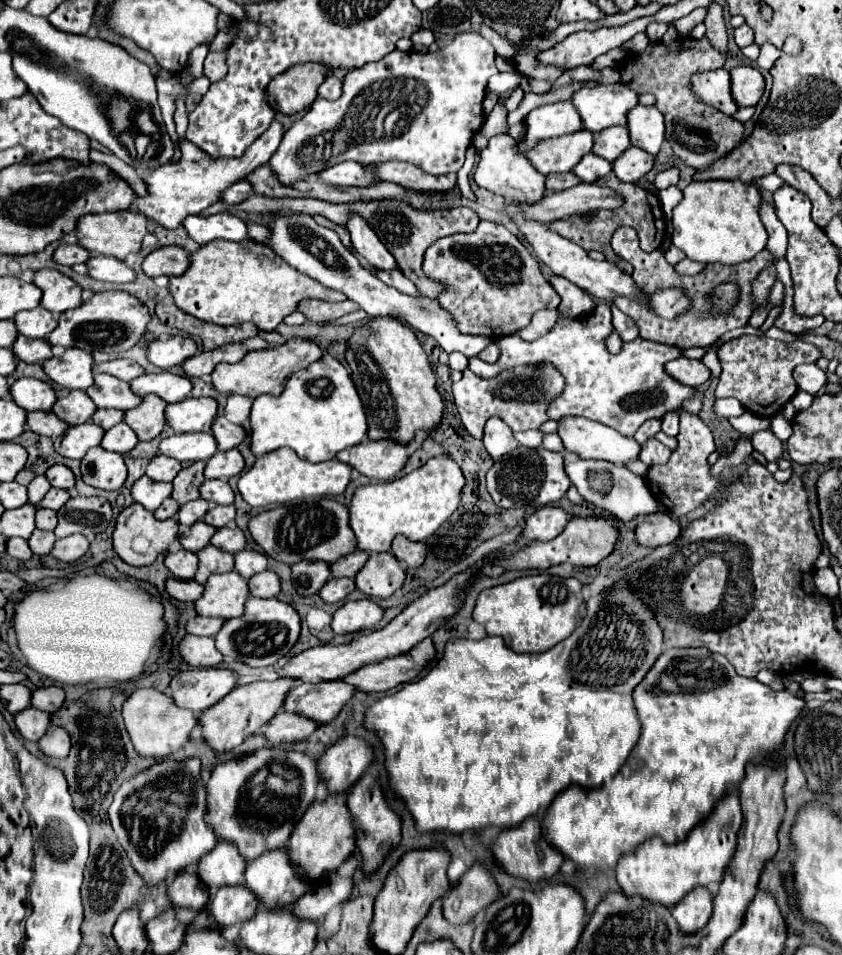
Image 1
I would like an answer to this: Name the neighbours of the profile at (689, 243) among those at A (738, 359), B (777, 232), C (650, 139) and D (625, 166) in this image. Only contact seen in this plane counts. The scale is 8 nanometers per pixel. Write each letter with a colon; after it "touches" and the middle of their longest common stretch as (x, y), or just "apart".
A: apart
B: touches (762, 224)
C: apart
D: apart

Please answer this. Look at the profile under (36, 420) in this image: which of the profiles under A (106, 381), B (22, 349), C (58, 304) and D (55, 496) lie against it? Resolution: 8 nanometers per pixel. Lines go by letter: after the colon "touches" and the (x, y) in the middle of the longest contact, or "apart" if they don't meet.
A: apart
B: apart
C: apart
D: apart

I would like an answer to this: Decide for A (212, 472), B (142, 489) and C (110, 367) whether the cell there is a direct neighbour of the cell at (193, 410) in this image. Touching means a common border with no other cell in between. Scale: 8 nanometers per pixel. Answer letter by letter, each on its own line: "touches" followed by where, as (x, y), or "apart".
A: apart
B: apart
C: apart

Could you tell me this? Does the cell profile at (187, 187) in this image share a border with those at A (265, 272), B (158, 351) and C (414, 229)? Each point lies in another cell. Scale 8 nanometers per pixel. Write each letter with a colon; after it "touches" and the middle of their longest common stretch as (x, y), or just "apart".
A: apart
B: apart
C: touches (210, 205)

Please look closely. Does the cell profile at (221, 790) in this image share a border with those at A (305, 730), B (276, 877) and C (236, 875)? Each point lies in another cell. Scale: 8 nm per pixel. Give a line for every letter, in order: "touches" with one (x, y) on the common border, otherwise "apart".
A: touches (279, 745)
B: touches (265, 853)
C: touches (235, 847)

